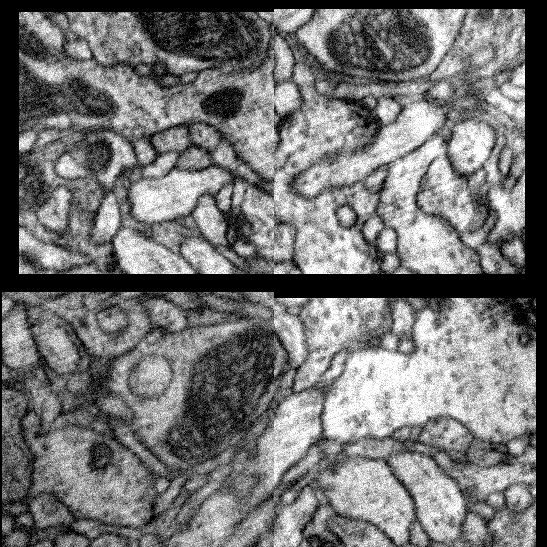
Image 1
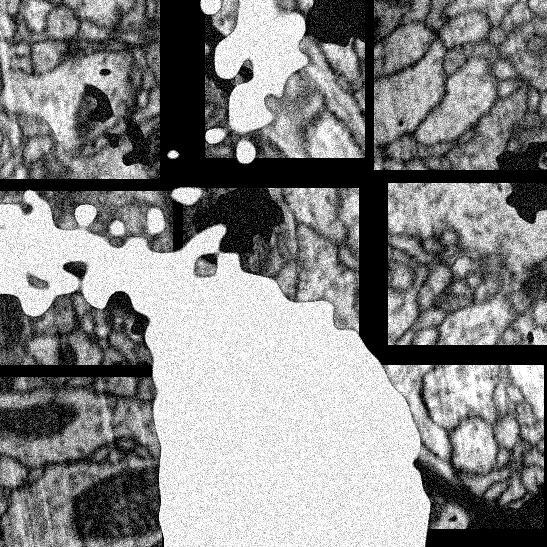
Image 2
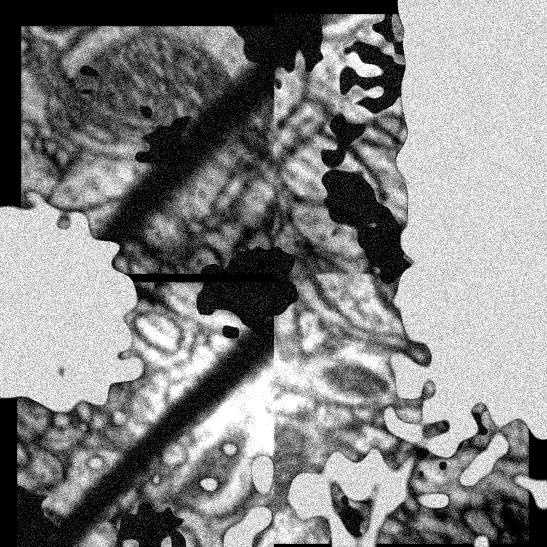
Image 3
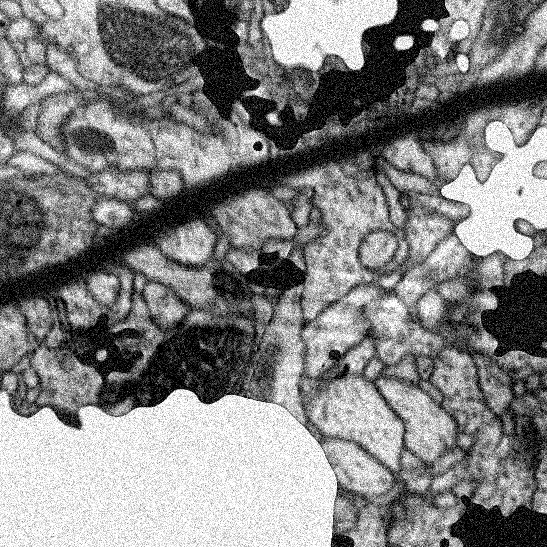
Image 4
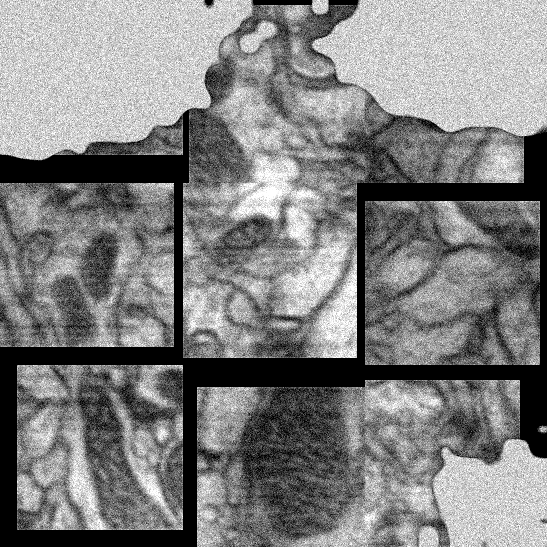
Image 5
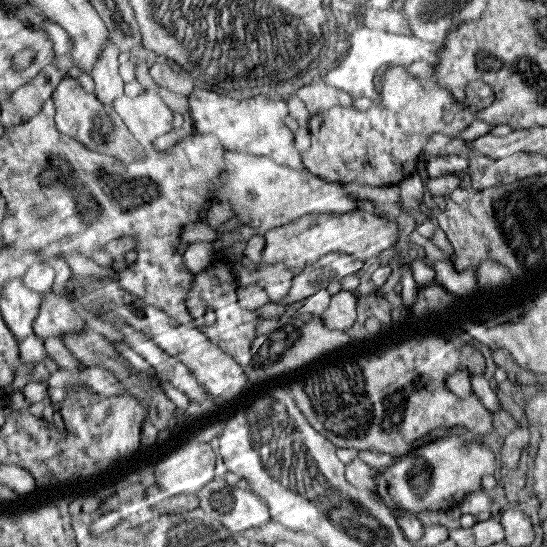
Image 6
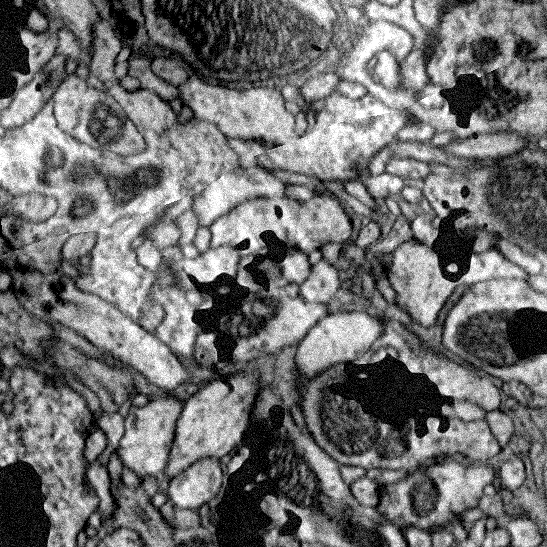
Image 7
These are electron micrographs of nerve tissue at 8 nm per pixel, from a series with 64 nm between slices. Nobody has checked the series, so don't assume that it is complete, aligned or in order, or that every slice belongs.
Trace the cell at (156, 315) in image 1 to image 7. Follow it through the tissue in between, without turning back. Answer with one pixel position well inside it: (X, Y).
(343, 337)

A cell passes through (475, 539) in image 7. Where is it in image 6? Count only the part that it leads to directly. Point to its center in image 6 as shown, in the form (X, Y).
(462, 538)

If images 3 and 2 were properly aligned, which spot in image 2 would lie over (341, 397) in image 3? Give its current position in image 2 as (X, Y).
(40, 398)

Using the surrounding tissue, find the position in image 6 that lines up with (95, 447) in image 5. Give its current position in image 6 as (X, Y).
(332, 515)

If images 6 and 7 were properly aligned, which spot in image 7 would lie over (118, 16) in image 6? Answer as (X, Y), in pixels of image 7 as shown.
(120, 14)

